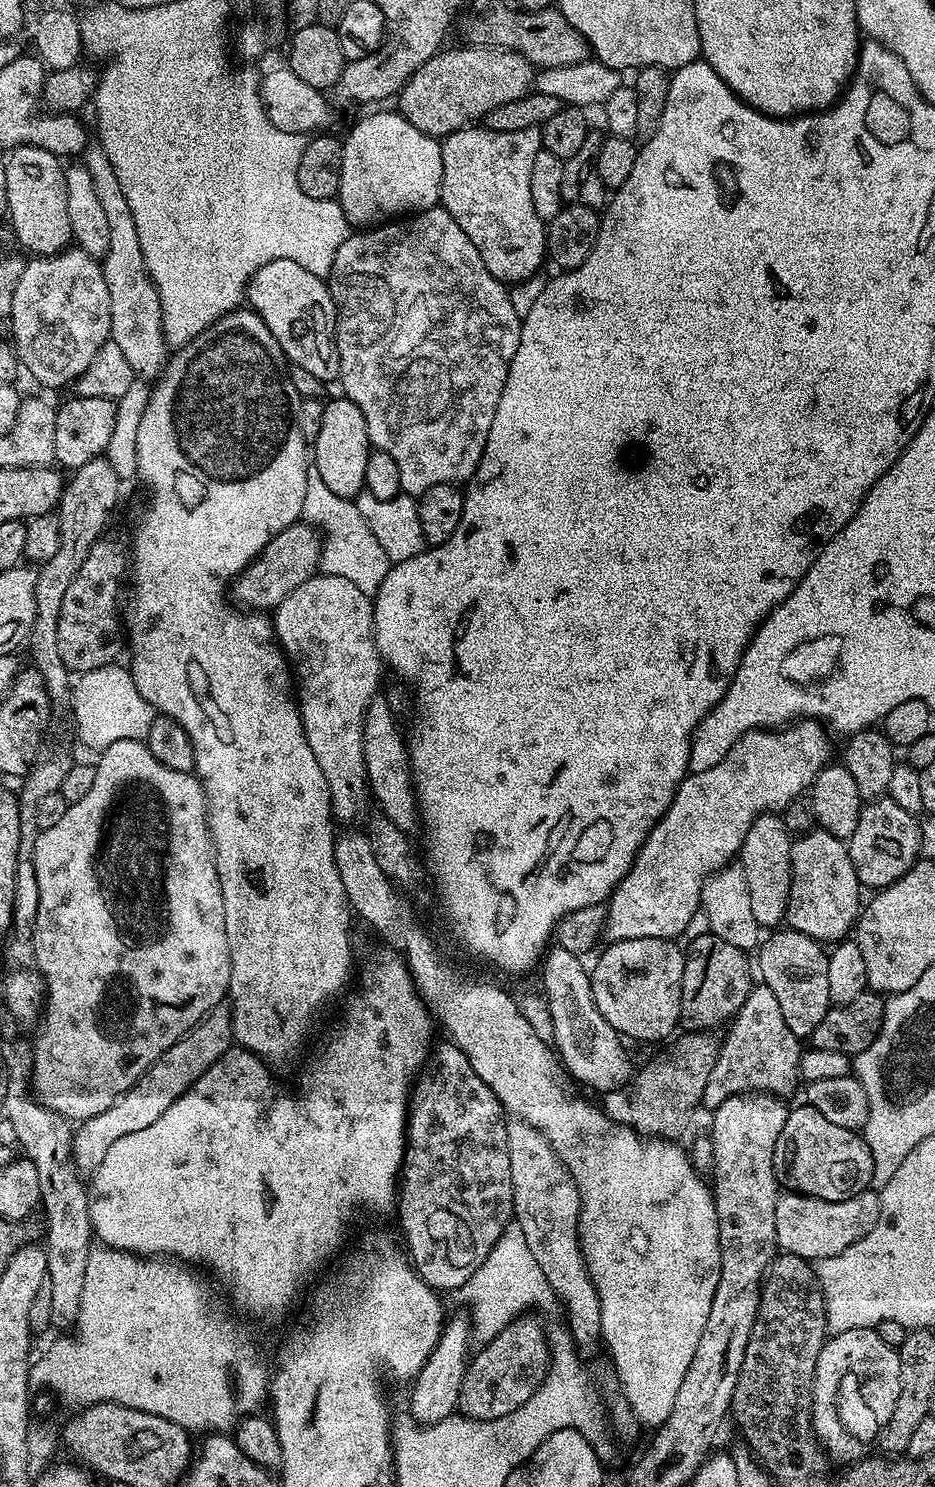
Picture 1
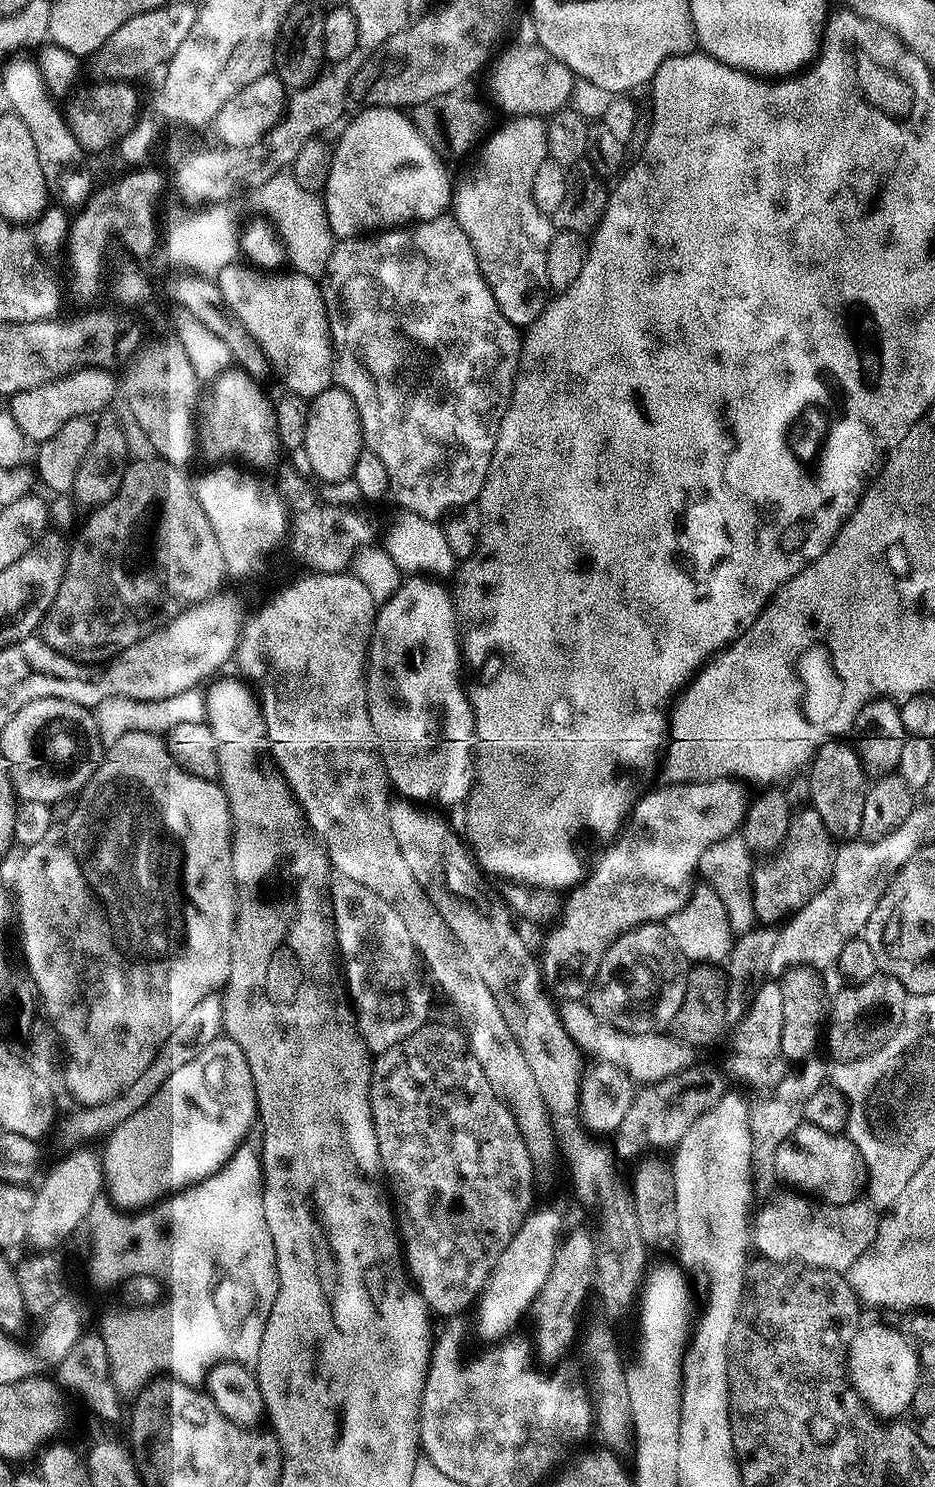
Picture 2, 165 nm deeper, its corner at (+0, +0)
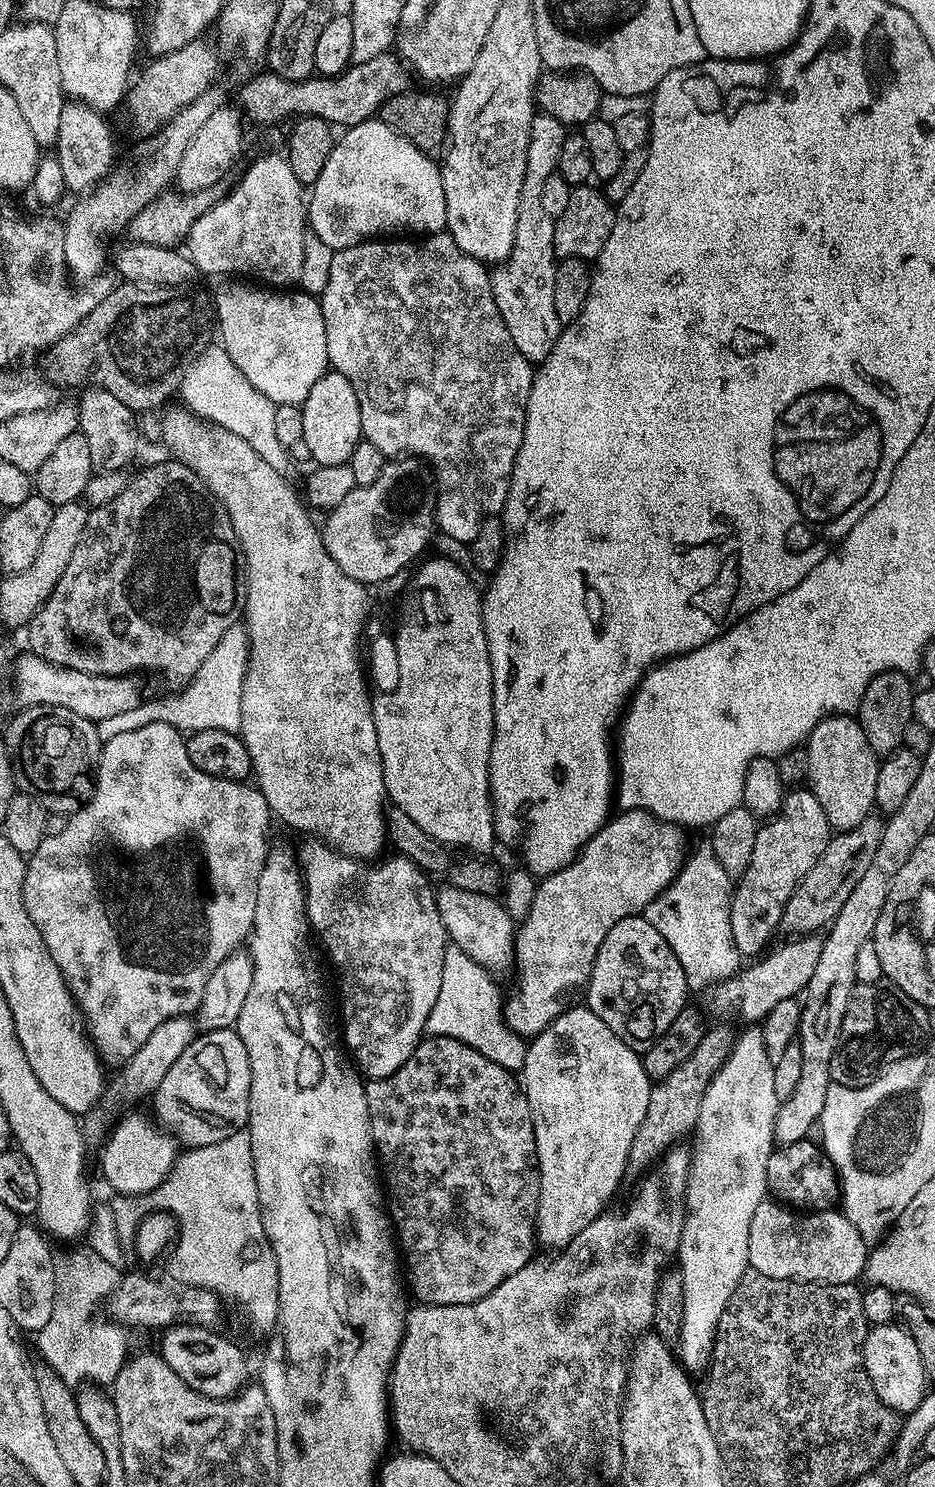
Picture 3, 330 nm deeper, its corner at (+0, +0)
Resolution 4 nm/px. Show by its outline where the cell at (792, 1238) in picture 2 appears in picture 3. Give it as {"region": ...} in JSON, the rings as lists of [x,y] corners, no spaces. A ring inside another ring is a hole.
{"region":[[[765,1198],[754,1210],[754,1218],[750,1218],[748,1266],[751,1271],[770,1278],[851,1284],[861,1279],[869,1251],[869,1245],[840,1210],[808,1210],[797,1214],[791,1207]]]}

